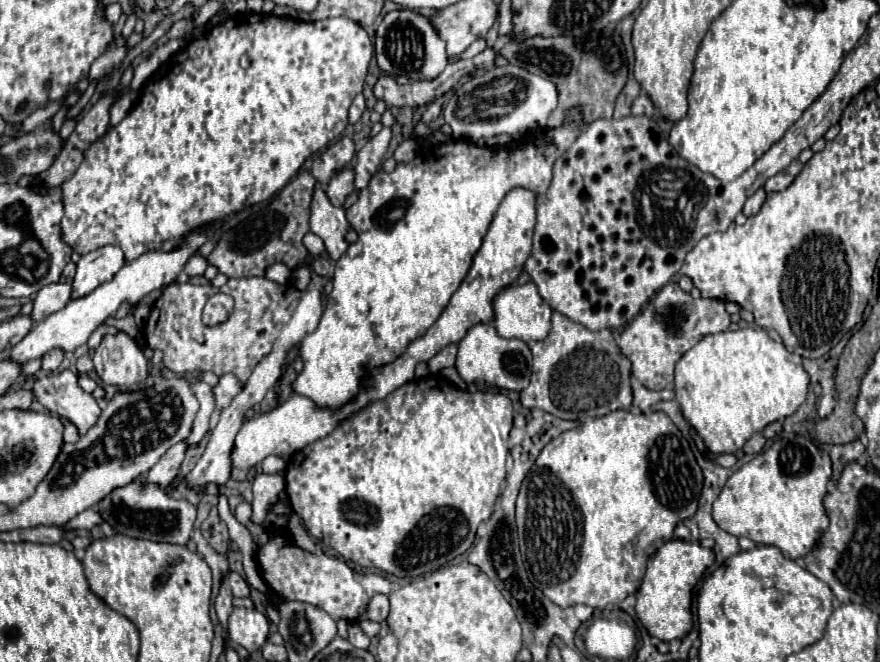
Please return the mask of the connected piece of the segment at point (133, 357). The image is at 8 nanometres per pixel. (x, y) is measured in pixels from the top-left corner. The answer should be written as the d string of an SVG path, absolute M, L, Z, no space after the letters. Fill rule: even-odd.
M120 331L118 335L106 335L102 339L100 347L94 353L94 371L98 373L98 377L104 385L126 387L120 391L138 391L140 383L148 377L148 361L144 357L144 353L138 349L136 341Z

